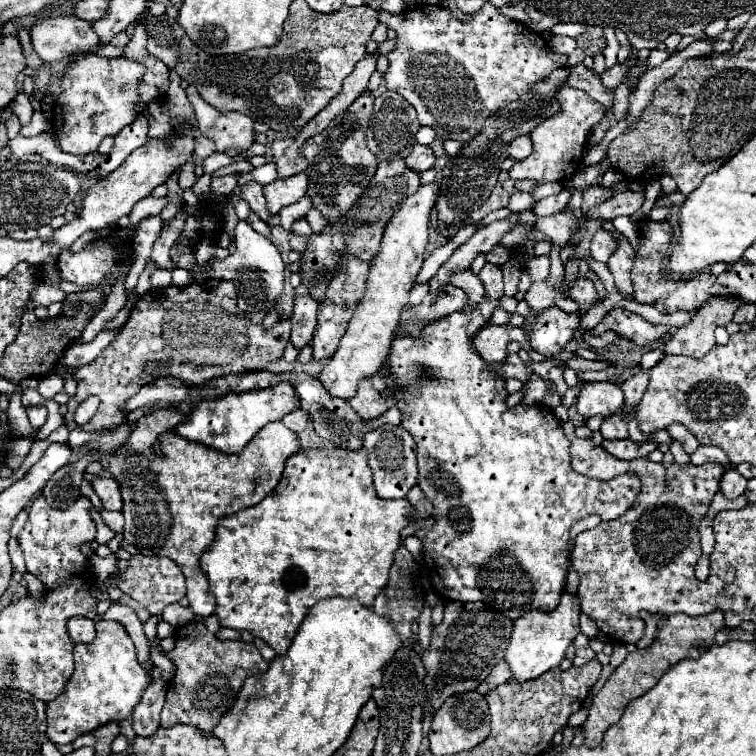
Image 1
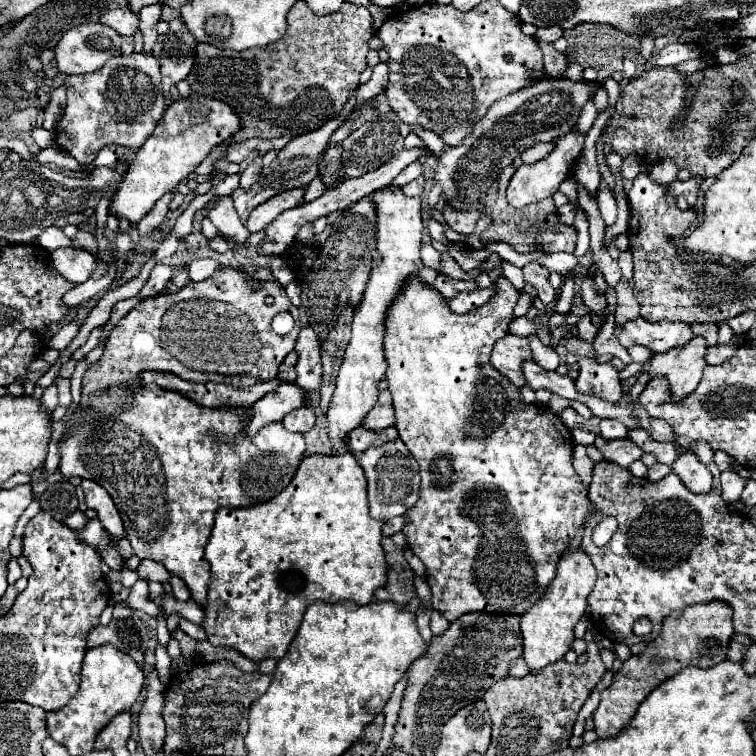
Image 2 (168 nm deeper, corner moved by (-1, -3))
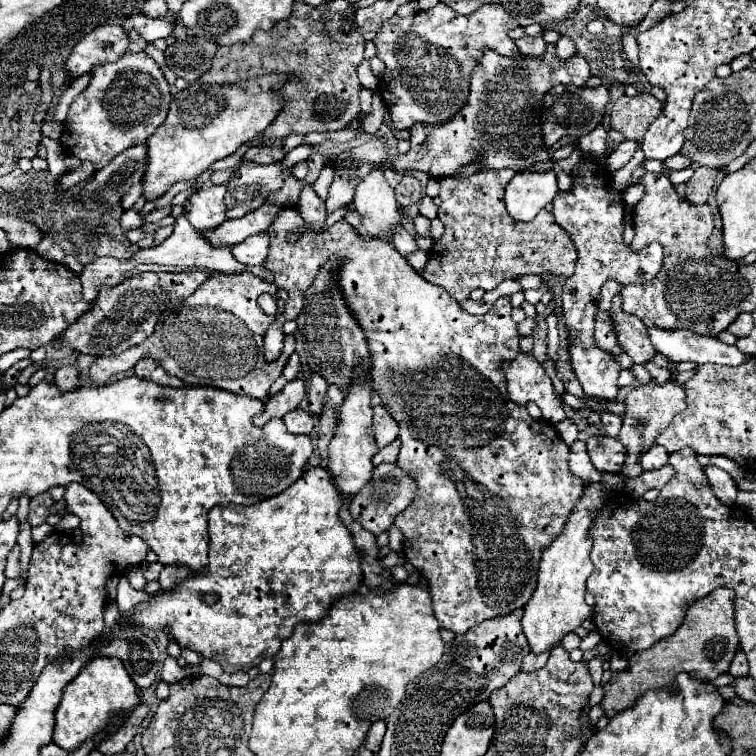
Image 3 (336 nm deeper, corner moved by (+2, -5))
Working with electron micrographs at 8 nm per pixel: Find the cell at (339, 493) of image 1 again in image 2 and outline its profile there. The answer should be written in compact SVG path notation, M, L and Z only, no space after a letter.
M352 452L346 454L330 454L330 456L322 456L322 454L314 454L314 456L304 456L292 482L286 486L286 490L282 490L276 498L264 502L264 504L256 504L250 508L220 508L216 512L216 522L214 522L214 530L212 536L206 544L204 556L210 562L210 572L212 572L212 580L210 580L210 588L208 588L208 604L204 608L206 612L206 620L202 622L202 628L208 632L208 640L214 646L230 646L236 648L240 654L252 658L254 662L260 662L264 658L276 658L280 660L290 642L294 640L302 616L306 612L306 608L316 602L316 600L324 600L324 602L340 602L340 600L354 600L356 604L370 604L374 590L384 586L384 578L388 572L388 562L384 558L384 548L382 548L382 526L384 522L376 522L372 520L372 516L368 514L368 492L366 492L366 478L362 468L358 466L358 460Z

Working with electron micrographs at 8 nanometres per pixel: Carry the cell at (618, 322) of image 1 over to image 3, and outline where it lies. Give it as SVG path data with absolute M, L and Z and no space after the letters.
M649 328L651 344L667 356L669 360L677 362L695 362L695 364L725 364L725 366L741 366L751 356L741 352L737 346L723 344L719 338L699 336L689 330L661 330Z

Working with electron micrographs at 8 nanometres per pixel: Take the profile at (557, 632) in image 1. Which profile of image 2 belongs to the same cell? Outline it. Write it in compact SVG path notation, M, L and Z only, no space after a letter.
M566 550L558 562L558 574L550 582L544 596L520 616L524 652L522 658L526 660L530 672L540 672L548 664L554 664L564 658L574 642L574 628L586 610L586 596L590 594L596 580L596 568L592 566L590 558L582 550Z

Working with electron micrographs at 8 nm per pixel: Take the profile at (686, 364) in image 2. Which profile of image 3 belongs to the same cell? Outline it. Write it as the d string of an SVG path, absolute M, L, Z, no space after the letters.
M653 380L645 386L637 386L627 394L625 400L625 414L623 414L623 426L619 432L619 440L625 446L627 452L627 460L621 468L621 476L623 478L635 478L643 472L641 464L633 464L633 460L637 460L641 456L641 452L647 452L647 448L651 448L655 444L655 438L669 426L669 422L673 420L675 414L679 414L681 410L685 410L685 388L683 386L675 386L673 382L665 382L663 386L657 386Z

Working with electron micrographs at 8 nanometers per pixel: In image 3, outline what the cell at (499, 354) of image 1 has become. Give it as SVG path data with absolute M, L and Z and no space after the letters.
M519 354L513 362L505 366L505 378L509 398L515 404L537 404L543 412L543 420L551 424L559 424L565 418L561 394L555 392L551 378L545 374L543 366L533 356Z

